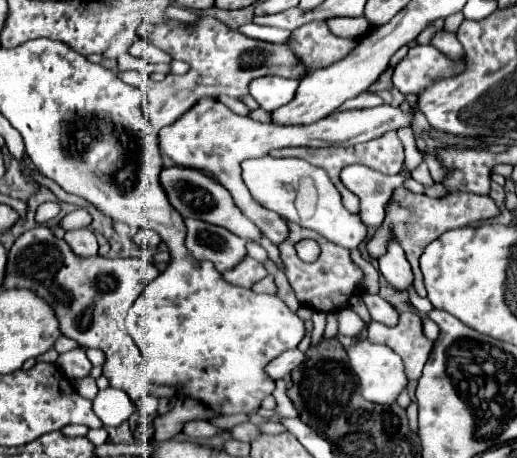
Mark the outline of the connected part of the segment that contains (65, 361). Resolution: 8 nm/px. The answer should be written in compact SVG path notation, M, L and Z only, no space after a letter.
M78 346L78 348L70 350L70 352L60 354L58 360L56 360L56 366L58 366L58 370L62 370L62 374L68 376L68 378L88 376L88 372L90 372L90 368L92 368L90 360L86 358L84 346Z

